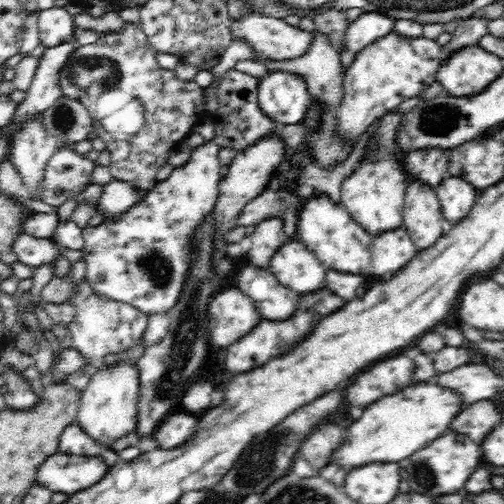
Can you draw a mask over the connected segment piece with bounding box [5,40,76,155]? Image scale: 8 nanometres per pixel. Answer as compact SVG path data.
M74 40L68 43L47 49L38 60L38 68L32 84L25 92L24 99L17 104L11 121L6 126L8 135L8 155L15 142L15 135L18 135L30 122L43 116L43 112L54 106L57 100L63 96L60 88L60 72L63 71L64 64L68 62L70 53L74 52Z

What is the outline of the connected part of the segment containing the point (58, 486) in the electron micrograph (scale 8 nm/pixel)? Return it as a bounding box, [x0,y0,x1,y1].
[34,454,111,496]

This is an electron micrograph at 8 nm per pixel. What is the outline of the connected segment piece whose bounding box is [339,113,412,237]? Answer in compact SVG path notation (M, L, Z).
M392 113L384 117L379 123L373 138L376 138L382 148L388 149L384 157L376 156L367 162L361 162L360 168L351 176L348 176L342 184L340 205L350 216L373 237L380 236L384 232L392 232L403 226L405 188L412 181L403 171L402 155L396 149L396 127L399 127L403 115Z

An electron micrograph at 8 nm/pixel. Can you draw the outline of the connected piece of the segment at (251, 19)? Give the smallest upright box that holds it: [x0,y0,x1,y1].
[233,15,315,62]

